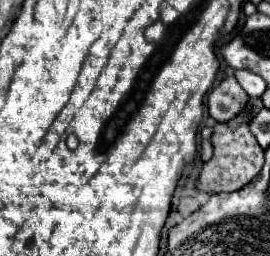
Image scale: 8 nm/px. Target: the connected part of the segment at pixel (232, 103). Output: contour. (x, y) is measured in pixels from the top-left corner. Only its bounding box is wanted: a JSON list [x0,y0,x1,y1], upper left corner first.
[208,77,248,123]

